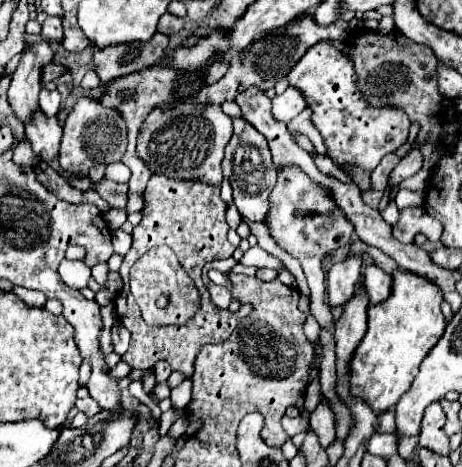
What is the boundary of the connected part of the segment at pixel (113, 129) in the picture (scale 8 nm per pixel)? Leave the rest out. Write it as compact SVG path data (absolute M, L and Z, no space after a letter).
M80 96L70 114L64 120L64 134L62 134L62 146L60 146L60 168L68 176L86 176L90 168L94 166L108 166L114 162L122 162L128 146L128 126L122 114L114 108L102 106L100 98L94 96Z

